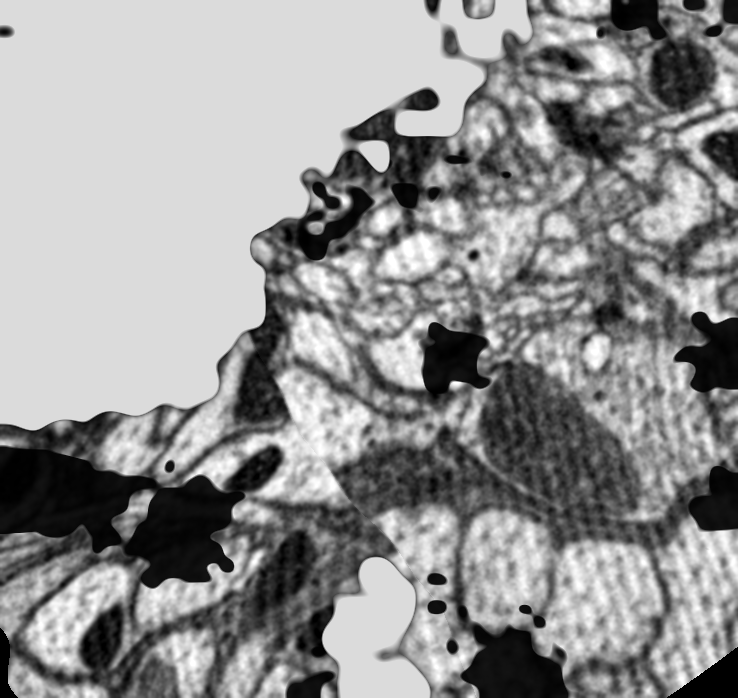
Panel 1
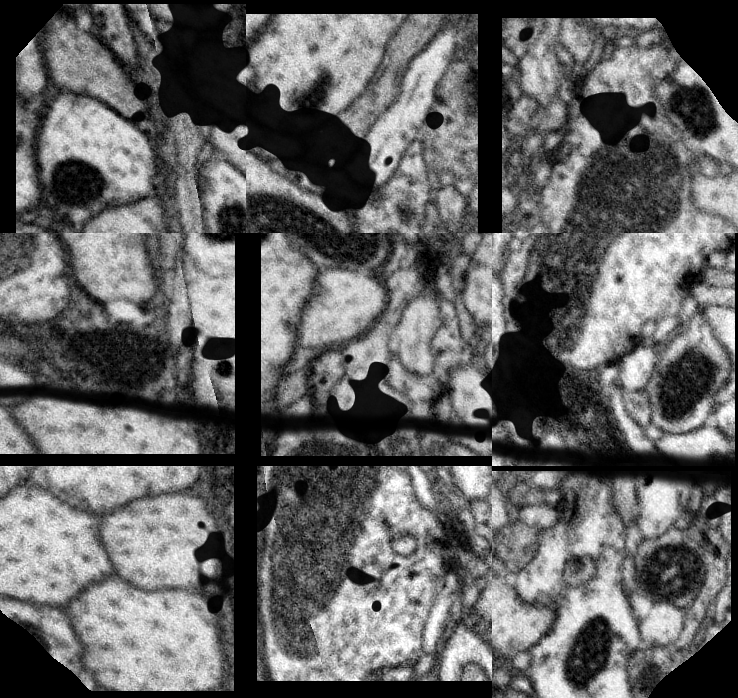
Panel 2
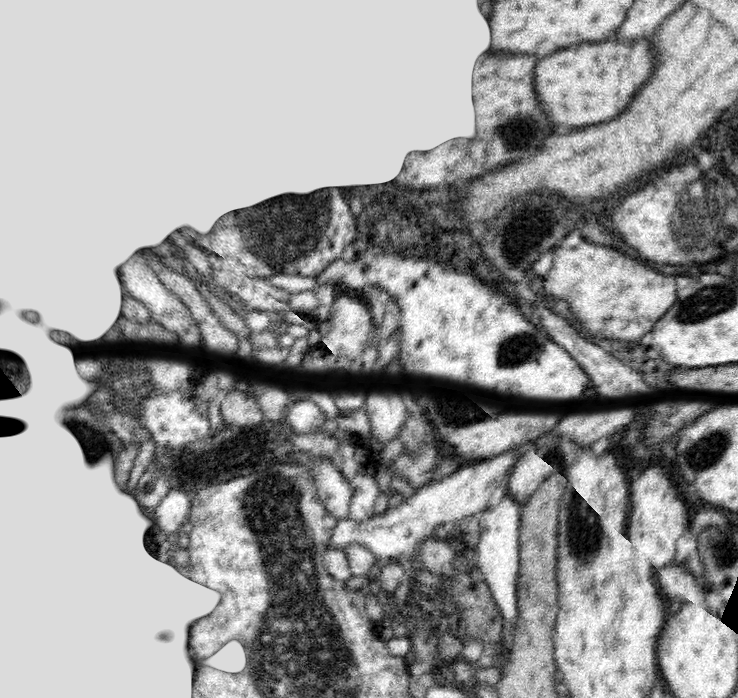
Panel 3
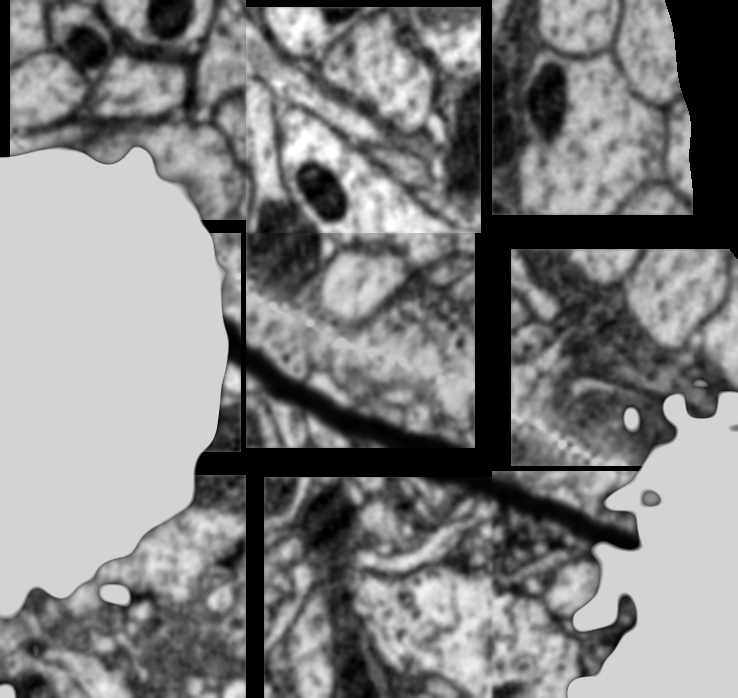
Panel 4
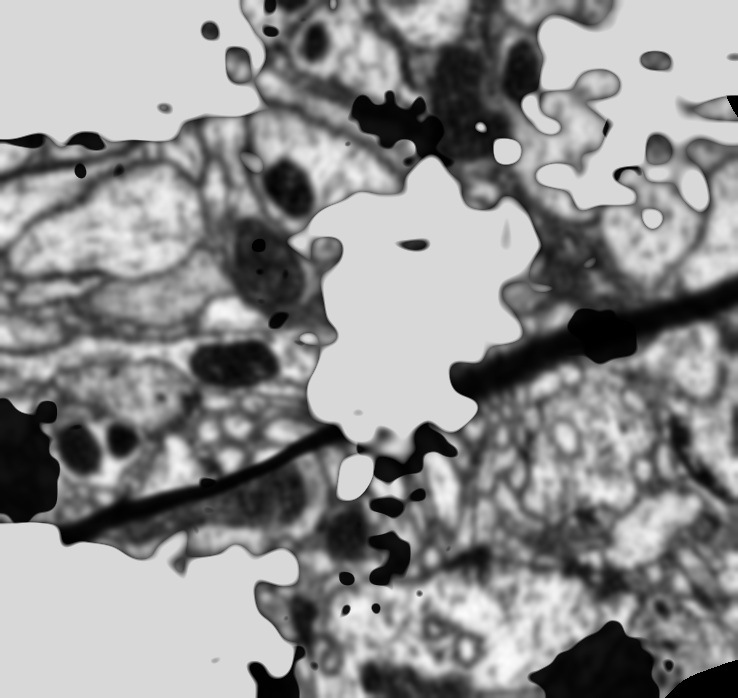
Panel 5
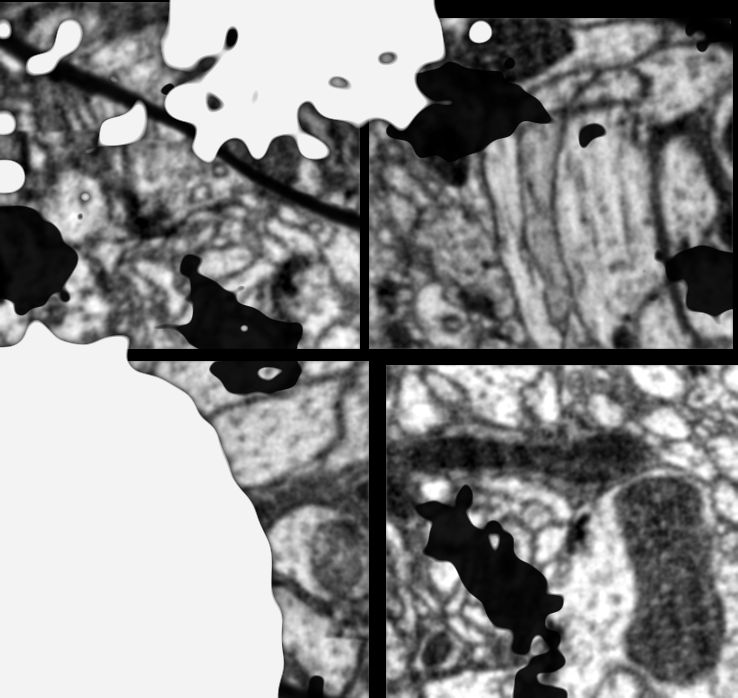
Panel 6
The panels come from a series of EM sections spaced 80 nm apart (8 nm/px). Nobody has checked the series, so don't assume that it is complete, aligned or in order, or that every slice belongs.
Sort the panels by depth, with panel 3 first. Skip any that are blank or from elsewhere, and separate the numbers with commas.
3, 1, 2, 6, 4, 5

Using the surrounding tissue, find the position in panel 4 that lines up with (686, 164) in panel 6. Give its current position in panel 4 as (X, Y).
(155, 84)

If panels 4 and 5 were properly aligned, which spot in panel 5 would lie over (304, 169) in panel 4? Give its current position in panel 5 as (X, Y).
(273, 175)

